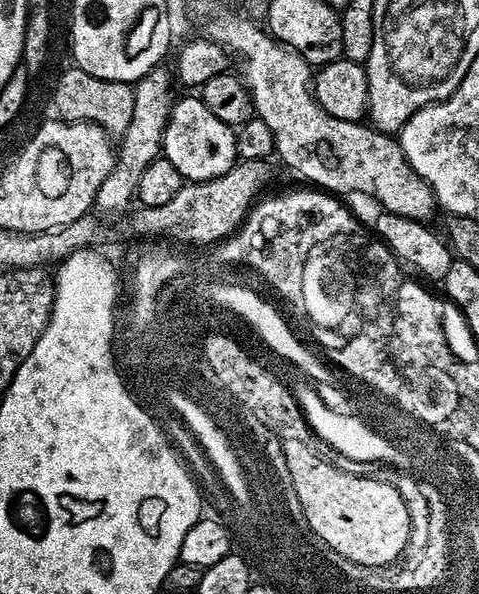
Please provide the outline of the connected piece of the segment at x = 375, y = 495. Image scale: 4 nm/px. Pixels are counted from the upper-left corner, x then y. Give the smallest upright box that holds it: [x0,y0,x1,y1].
[283,438,409,566]

